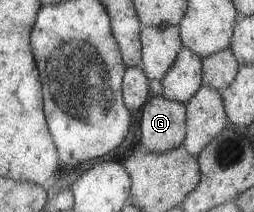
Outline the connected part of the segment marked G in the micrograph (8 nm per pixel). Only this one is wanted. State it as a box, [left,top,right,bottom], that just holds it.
[140,96,185,152]

